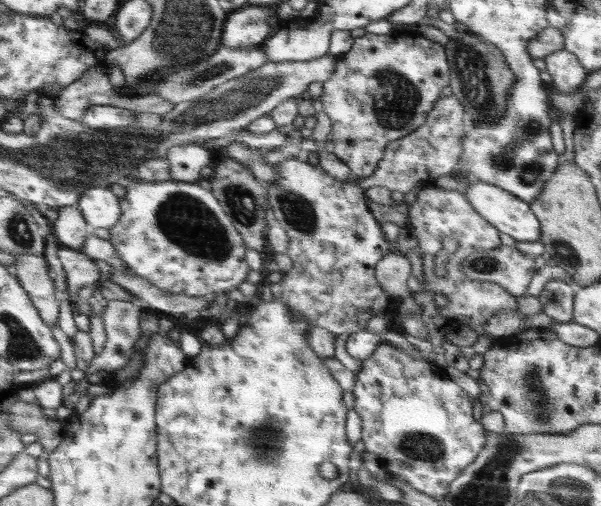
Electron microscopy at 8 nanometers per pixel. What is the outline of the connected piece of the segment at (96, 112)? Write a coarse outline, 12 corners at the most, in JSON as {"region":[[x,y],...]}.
{"region":[[89,106],[79,119],[92,128],[134,126],[134,112]]}

